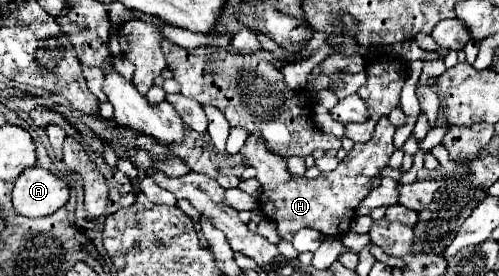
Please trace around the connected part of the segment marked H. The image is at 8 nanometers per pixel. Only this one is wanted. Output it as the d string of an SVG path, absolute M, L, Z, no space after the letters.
M382 117L370 141L356 143L350 155L344 161L340 161L334 171L320 173L316 179L294 177L288 171L286 159L282 155L274 155L272 151L268 151L260 135L248 135L240 155L244 159L244 165L250 165L258 171L256 179L260 181L262 187L260 209L268 219L276 223L278 233L286 241L292 241L296 231L304 227L316 229L326 237L340 237L350 229L350 221L354 217L356 205L372 191L370 181L378 177L384 167L388 167L388 159L394 153L394 145L392 145L394 131L396 127L388 121L388 117Z

